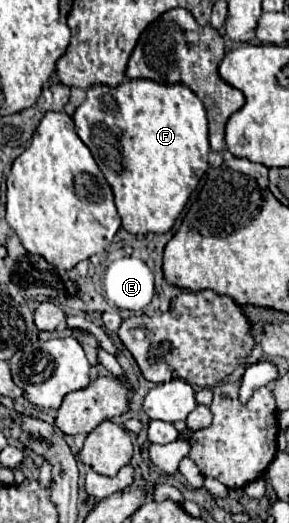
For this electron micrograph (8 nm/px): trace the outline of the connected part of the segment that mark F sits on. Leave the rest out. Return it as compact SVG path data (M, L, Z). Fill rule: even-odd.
M124 79L118 87L94 85L86 93L86 101L76 109L72 119L78 137L92 151L92 157L112 187L122 227L134 235L168 233L208 169L210 145L202 101L186 85L160 85L148 79Z

